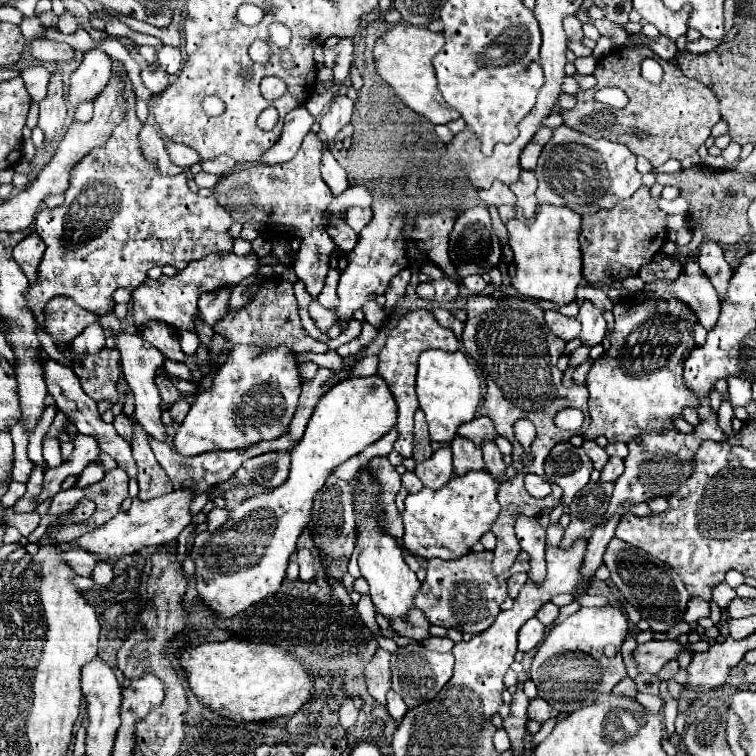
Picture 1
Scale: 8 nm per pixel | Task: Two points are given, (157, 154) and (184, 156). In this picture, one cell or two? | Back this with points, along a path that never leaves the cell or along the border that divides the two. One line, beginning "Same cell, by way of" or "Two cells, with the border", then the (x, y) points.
Two cells, with the border (165, 142), (165, 148), (168, 150), (171, 162), (173, 162), (173, 164), (176, 164), (177, 166), (180, 166), (183, 169)

